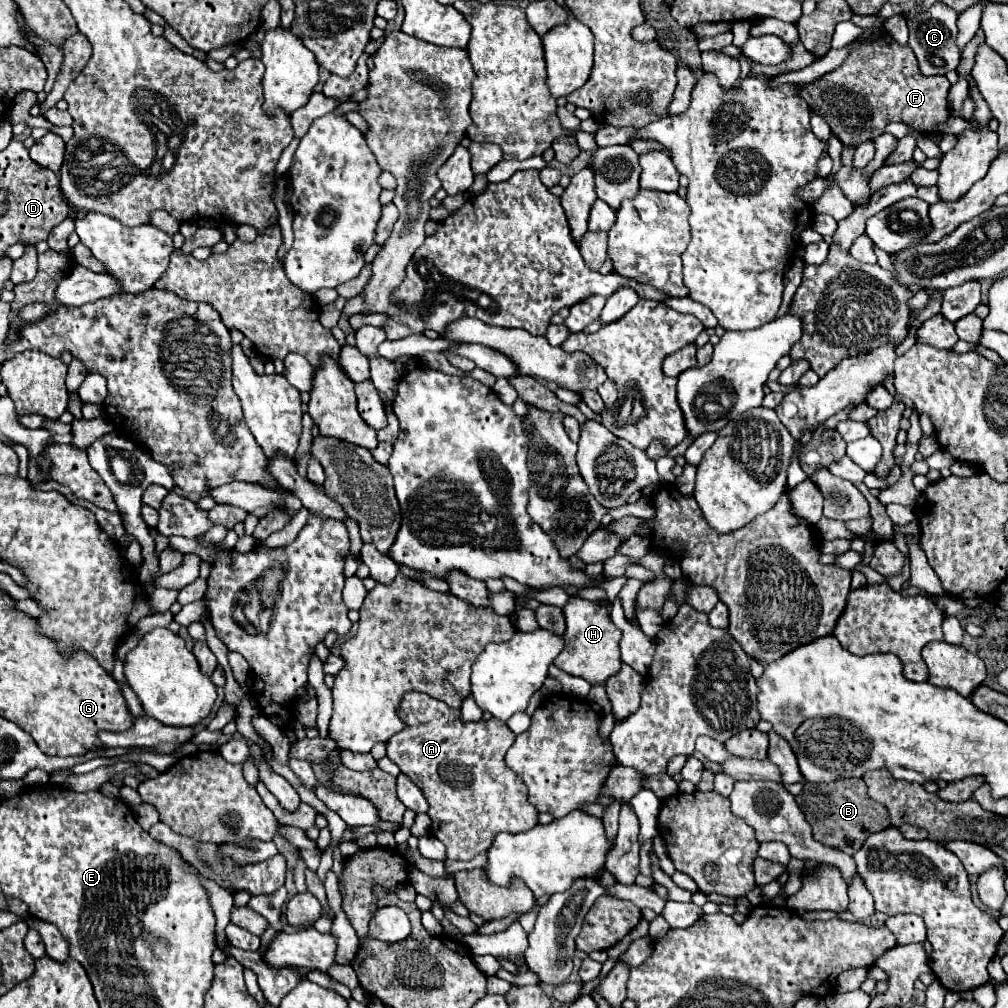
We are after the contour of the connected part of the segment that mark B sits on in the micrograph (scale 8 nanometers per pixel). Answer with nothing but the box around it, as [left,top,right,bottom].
[795,778,891,856]

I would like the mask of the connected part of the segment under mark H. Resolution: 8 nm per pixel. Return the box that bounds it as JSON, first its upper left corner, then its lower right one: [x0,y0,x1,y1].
[555,596,621,684]

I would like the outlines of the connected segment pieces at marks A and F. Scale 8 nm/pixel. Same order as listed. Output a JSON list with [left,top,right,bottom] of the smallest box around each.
[[387,692,537,860],[803,34,951,146]]

